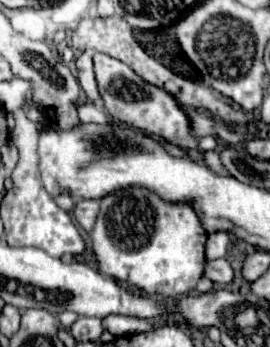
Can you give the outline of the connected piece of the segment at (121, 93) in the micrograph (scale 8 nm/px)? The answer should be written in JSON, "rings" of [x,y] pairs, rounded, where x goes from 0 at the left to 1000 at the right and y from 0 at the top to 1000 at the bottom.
{"rings":[[[348,156],[348,196],[385,311],[422,346],[444,346],[489,369],[519,369],[548,386],[593,392],[615,409],[652,415],[696,438],[726,438],[741,398],[719,392],[704,363],[704,334],[674,317],[674,305],[630,265],[570,242],[548,242],[481,190],[400,156]]]}

